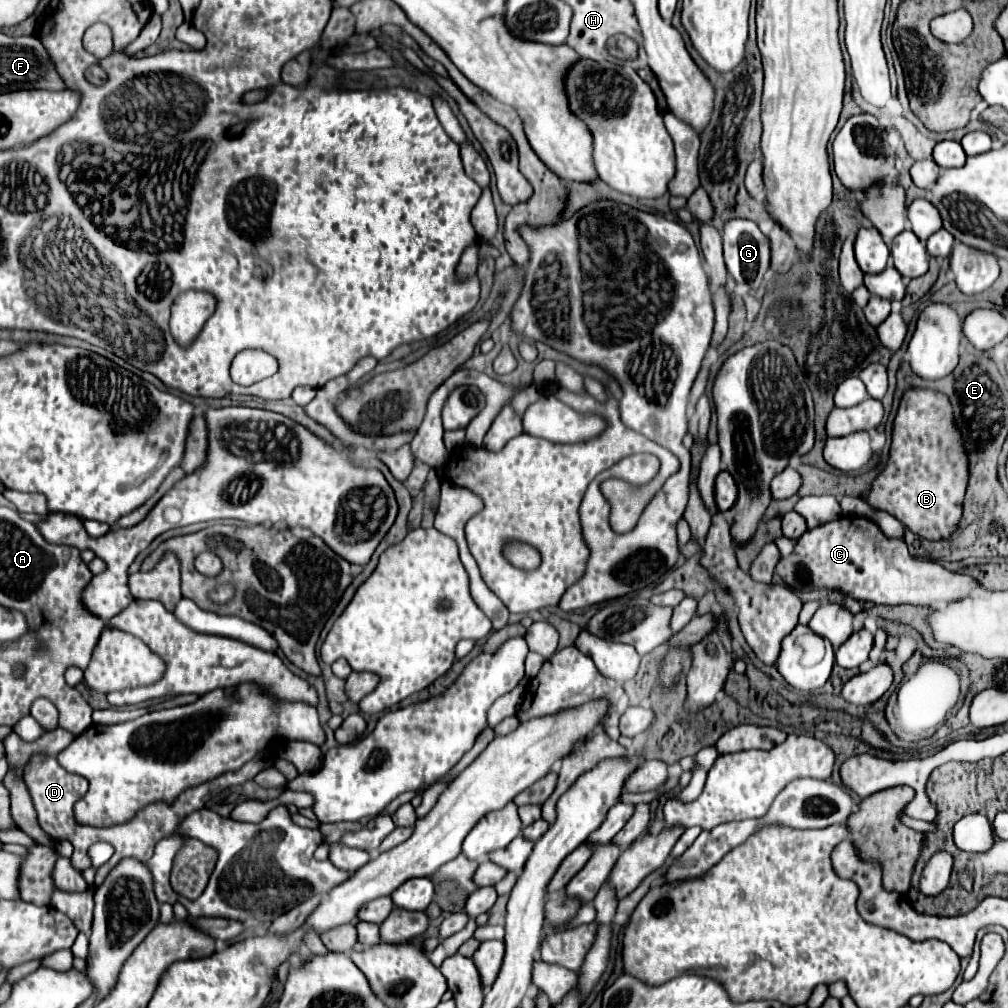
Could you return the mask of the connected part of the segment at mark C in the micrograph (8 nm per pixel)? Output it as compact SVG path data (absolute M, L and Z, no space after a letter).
M839 517L835 521L829 521L821 527L815 527L811 531L805 531L799 537L799 543L795 551L789 557L781 557L777 565L777 575L785 581L787 587L793 591L813 591L813 589L827 589L827 591L843 591L851 595L857 601L873 601L875 605L899 605L899 603L911 603L911 605L939 605L939 603L953 603L957 599L969 597L975 593L981 585L971 579L969 575L959 575L953 571L947 571L937 561L925 561L909 555L907 545L901 539L889 539L881 533L881 529L865 519L865 517Z

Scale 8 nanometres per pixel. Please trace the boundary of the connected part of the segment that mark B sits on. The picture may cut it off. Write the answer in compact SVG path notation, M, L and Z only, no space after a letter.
M907 389L893 421L889 461L873 479L869 493L863 497L865 503L893 515L905 529L923 539L941 541L951 537L959 527L965 487L967 455L949 397L933 389Z

